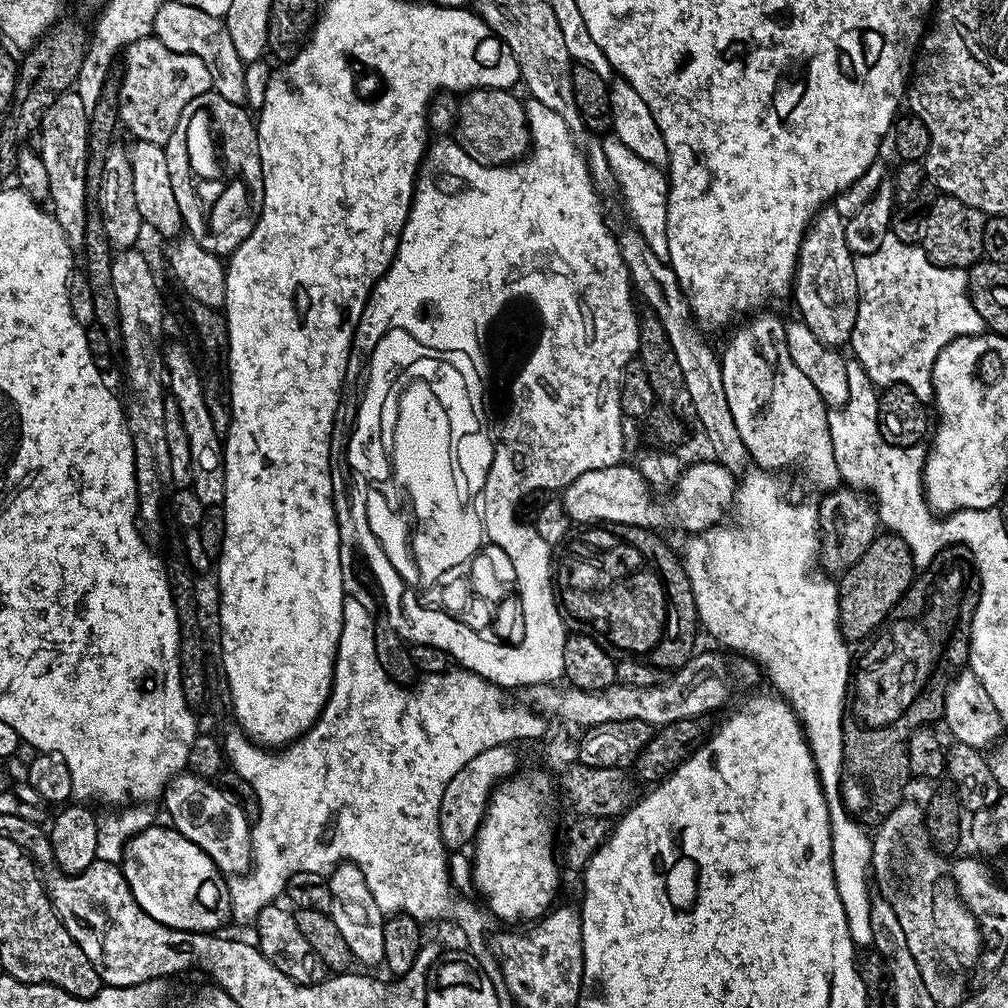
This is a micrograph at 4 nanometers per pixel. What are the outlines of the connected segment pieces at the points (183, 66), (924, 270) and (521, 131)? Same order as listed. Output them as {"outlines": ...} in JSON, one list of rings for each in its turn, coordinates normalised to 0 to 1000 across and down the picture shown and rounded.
{"outlines":[[[[154,35],[143,37],[127,45],[121,54],[123,58],[123,75],[118,89],[115,89],[116,96],[116,118],[118,122],[132,134],[131,137],[164,146],[169,134],[173,133],[173,128],[177,125],[177,118],[185,105],[194,96],[207,91],[210,86],[210,74],[207,66],[195,55],[177,54],[176,51],[169,50],[163,46],[160,40]]],[[[881,233],[879,240],[875,240],[875,244],[871,244],[871,248],[867,248],[867,252],[859,252],[858,254],[848,255],[849,260],[849,283],[851,284],[851,315],[847,319],[847,327],[845,328],[845,336],[843,338],[844,352],[859,367],[859,371],[865,377],[866,382],[880,383],[883,381],[898,381],[903,383],[903,387],[907,387],[907,391],[911,391],[911,395],[915,395],[919,399],[925,397],[925,368],[927,367],[927,359],[931,355],[931,351],[935,351],[942,338],[948,337],[951,333],[970,333],[977,328],[974,315],[970,312],[970,308],[966,308],[966,304],[960,295],[960,272],[955,266],[936,266],[934,262],[928,262],[925,257],[917,250],[917,247],[909,242],[896,242],[891,236]]],[[[469,87],[455,96],[451,130],[456,133],[455,142],[475,163],[484,167],[507,165],[524,154],[528,145],[524,108],[512,93],[502,87]]]]}

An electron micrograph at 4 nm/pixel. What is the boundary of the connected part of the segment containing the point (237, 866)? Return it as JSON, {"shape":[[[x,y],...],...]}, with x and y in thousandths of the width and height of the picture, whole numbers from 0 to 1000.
{"shape":[[[184,764],[172,770],[163,783],[161,799],[167,805],[170,820],[196,839],[223,870],[241,869],[250,859],[250,817],[238,798],[233,798],[209,773]]]}

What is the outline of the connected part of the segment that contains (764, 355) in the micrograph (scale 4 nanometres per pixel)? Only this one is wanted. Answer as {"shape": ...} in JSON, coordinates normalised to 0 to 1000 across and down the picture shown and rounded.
{"shape":[[[754,308],[749,311],[747,317],[742,317],[726,334],[722,337],[722,342],[719,343],[718,349],[713,350],[714,366],[716,367],[716,383],[720,386],[720,399],[724,402],[724,411],[728,414],[728,423],[732,423],[732,432],[736,434],[736,438],[740,442],[745,459],[750,459],[753,465],[756,466],[771,466],[770,464],[786,464],[791,460],[798,467],[798,472],[810,484],[817,484],[816,486],[828,486],[834,483],[833,467],[831,466],[831,458],[827,454],[827,442],[823,438],[823,427],[821,426],[821,411],[822,403],[817,400],[815,391],[808,385],[803,375],[792,367],[791,360],[784,355],[784,347],[781,346],[779,337],[779,318],[774,318],[768,311],[763,308]]]}

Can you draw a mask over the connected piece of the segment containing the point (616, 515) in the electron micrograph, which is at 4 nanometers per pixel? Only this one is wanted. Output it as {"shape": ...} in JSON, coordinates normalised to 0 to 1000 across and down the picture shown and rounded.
{"shape":[[[616,458],[593,466],[585,466],[569,474],[558,486],[558,497],[562,510],[575,522],[589,520],[628,520],[634,524],[655,526],[659,520],[659,504],[651,493],[638,470],[631,462]]]}

